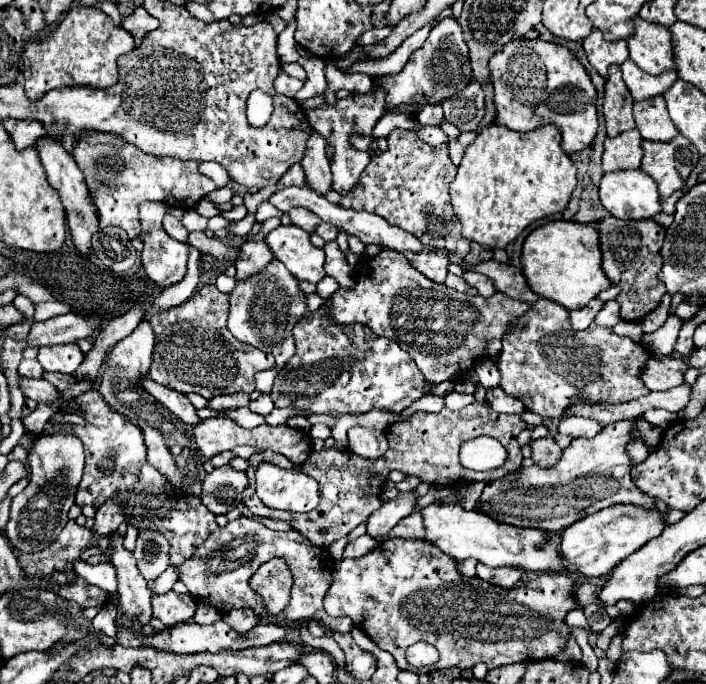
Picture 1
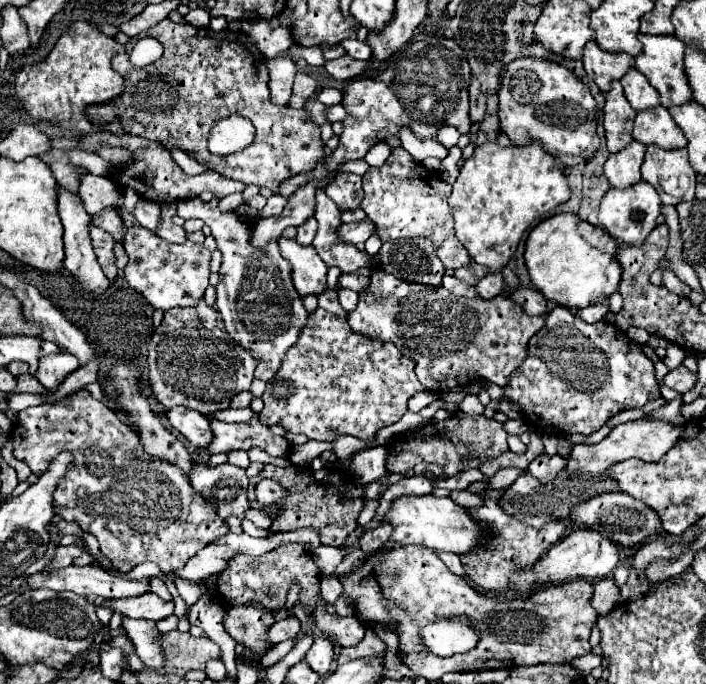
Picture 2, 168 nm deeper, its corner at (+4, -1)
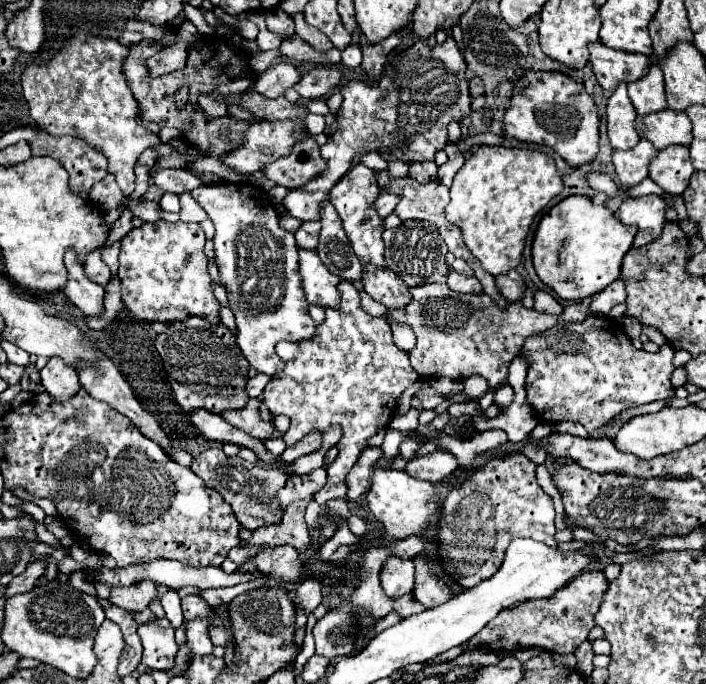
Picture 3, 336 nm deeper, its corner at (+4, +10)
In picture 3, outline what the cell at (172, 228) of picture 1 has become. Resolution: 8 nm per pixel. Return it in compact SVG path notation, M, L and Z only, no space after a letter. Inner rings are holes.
M74 36L66 40L64 48L48 64L32 64L22 74L24 98L36 126L52 136L78 136L92 148L98 148L108 158L110 174L116 176L126 196L134 192L134 166L138 156L146 148L160 144L156 134L136 122L138 102L122 72L122 62L128 52L126 46L112 38Z

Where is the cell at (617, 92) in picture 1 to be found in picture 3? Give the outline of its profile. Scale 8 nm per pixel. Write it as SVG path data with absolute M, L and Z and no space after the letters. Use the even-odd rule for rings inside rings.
M618 84L618 88L608 98L606 116L608 116L608 138L612 148L614 150L634 148L634 144L638 144L640 140L634 128L638 114L634 112L634 106L630 104L626 84Z

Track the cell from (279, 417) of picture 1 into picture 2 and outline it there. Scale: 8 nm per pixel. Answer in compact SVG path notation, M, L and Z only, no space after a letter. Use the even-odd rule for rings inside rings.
M246 407L246 409L226 409L226 411L218 411L218 415L208 415L210 419L222 419L222 421L250 421L256 413Z

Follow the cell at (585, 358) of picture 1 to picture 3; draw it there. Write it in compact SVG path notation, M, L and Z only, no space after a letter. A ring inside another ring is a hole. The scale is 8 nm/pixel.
M588 316L584 322L558 324L556 328L546 330L546 334L542 336L530 336L522 356L530 362L526 378L528 402L532 406L536 404L536 414L546 422L572 420L580 422L590 432L594 428L604 426L610 418L614 418L616 414L620 414L630 406L642 406L674 396L674 386L670 382L670 376L674 372L672 346L662 344L656 354L636 350L630 338L622 332L620 324L612 318L606 320L598 316Z

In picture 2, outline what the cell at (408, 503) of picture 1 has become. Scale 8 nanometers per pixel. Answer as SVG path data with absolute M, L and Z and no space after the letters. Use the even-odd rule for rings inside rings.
M412 475L412 477L404 477L402 481L398 481L398 483L394 483L394 485L390 485L386 491L384 491L384 495L380 497L380 505L378 505L378 509L376 509L376 515L374 515L374 519L376 521L384 521L384 517L386 517L386 511L392 507L392 503L398 499L398 497L402 497L402 495L428 495L428 493L432 493L432 481L430 479L426 479L424 475Z

